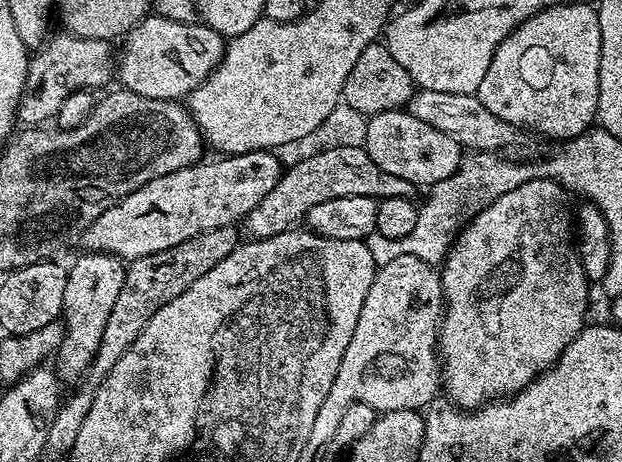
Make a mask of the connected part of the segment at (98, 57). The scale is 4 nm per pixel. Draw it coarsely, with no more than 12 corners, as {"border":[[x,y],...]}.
{"border":[[54,34],[29,60],[20,122],[52,120],[73,91],[110,86],[108,39]]}

